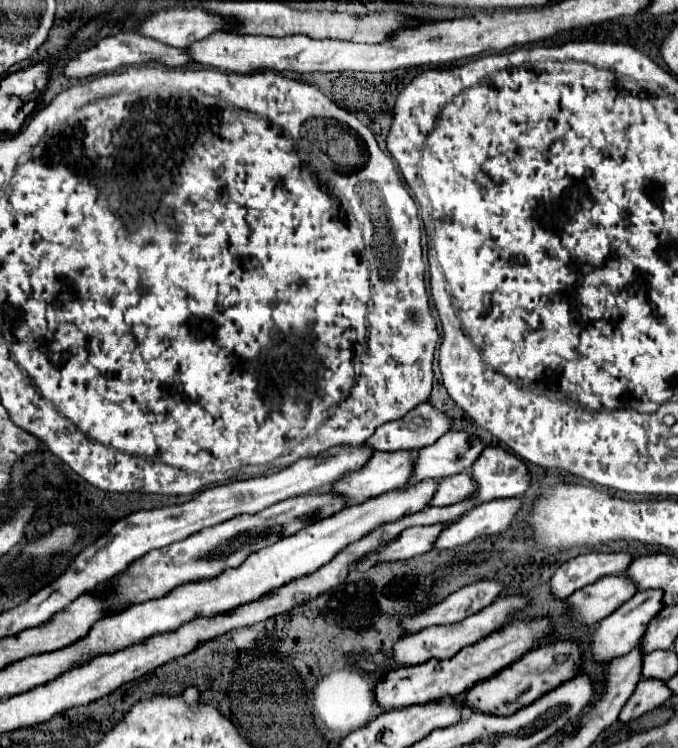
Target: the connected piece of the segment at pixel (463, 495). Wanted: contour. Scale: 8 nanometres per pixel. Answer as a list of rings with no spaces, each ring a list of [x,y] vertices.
[[[469,473],[443,477],[437,481],[437,491],[435,491],[429,505],[447,507],[447,505],[453,505],[453,503],[467,499],[473,493],[475,493],[475,485],[473,485],[473,479]]]

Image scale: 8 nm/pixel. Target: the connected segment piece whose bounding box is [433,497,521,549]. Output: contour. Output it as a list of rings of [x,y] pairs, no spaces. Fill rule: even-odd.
[[[517,497],[481,503],[481,505],[473,507],[469,513],[465,513],[461,519],[451,523],[449,527],[445,527],[439,533],[437,543],[433,547],[435,549],[453,549],[453,547],[469,543],[471,539],[481,537],[481,535],[501,533],[511,525],[519,505],[521,505],[521,499],[517,499]]]

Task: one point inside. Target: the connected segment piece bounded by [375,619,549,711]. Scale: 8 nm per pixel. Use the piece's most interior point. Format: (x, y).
(403, 687)

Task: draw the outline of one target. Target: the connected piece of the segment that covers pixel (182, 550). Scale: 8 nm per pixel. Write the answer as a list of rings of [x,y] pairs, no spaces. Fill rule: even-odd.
[[[305,493],[287,501],[279,501],[261,513],[255,515],[241,515],[233,517],[221,525],[213,525],[209,529],[203,529],[201,533],[195,533],[193,537],[187,537],[185,541],[177,541],[169,545],[167,549],[151,551],[145,557],[133,561],[121,575],[113,579],[111,587],[111,603],[119,605],[133,605],[133,603],[143,603],[149,599],[163,597],[171,589],[199,581],[199,579],[209,579],[219,575],[227,567],[237,567],[249,553],[255,553],[257,549],[273,545],[273,541],[279,541],[281,537],[293,535],[305,525],[313,525],[315,521],[321,521],[325,517],[331,517],[339,513],[345,507],[345,499],[341,495],[333,493]]]

